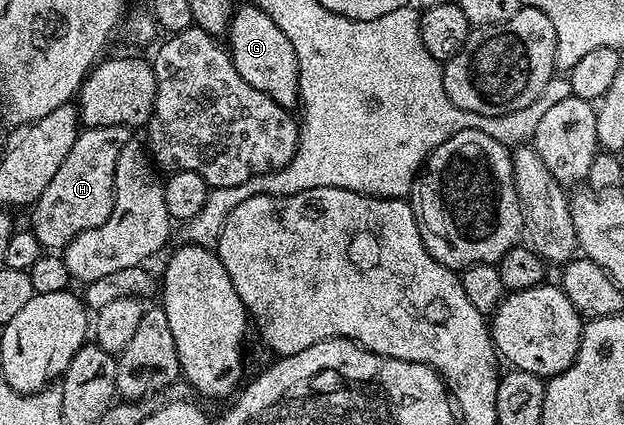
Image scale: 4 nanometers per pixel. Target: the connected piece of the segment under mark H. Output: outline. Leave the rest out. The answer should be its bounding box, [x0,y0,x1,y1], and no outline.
[29,124,132,250]

